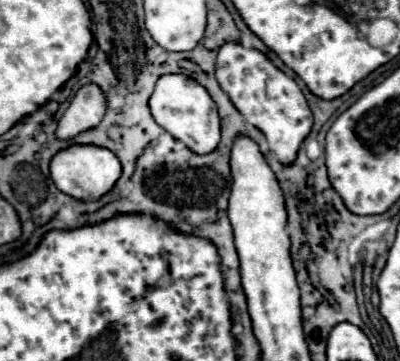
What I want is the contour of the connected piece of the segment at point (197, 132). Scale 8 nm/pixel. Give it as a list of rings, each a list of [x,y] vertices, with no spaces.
[[[183,74],[163,76],[155,86],[155,92],[149,100],[149,108],[151,108],[155,122],[163,130],[167,130],[175,140],[181,140],[195,154],[211,154],[217,148],[217,144],[221,140],[217,106],[213,102],[213,98],[209,96],[209,92],[195,80],[191,80]]]

